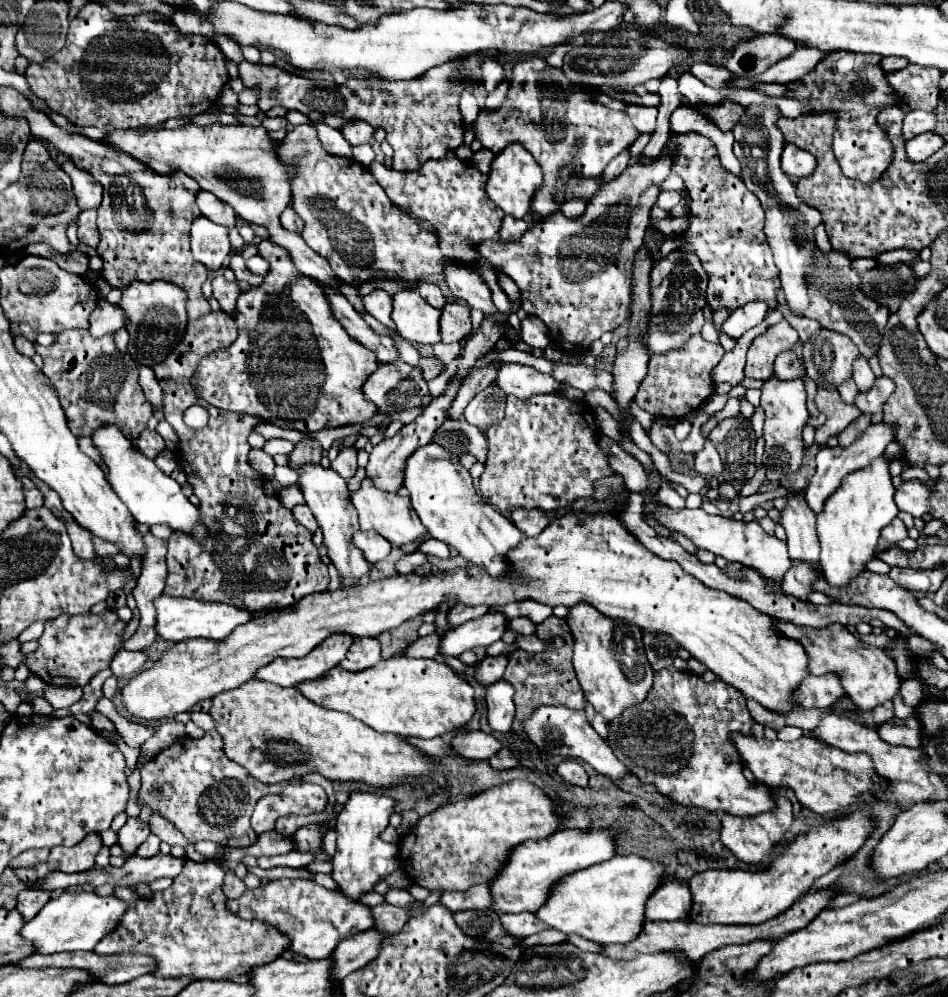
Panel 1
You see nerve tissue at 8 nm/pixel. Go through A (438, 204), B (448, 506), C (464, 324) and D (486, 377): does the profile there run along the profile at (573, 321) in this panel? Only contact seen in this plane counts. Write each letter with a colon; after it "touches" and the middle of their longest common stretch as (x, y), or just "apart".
A: touches (481, 243)
B: apart
C: apart
D: apart

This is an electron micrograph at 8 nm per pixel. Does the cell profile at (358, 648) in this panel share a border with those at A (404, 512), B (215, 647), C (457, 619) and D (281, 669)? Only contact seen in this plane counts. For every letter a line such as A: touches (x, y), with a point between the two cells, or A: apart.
A: apart
B: touches (366, 636)
C: apart
D: touches (346, 652)

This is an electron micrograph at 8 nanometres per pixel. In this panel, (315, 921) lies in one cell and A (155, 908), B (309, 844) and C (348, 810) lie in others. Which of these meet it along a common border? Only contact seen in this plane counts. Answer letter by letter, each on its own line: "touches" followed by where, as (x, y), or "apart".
A: touches (259, 920)
B: apart
C: touches (346, 896)

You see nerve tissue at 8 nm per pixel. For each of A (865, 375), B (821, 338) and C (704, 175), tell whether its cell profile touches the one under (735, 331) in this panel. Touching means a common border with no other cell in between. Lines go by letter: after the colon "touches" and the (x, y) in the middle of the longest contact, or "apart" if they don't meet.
A: apart
B: apart
C: touches (752, 301)

